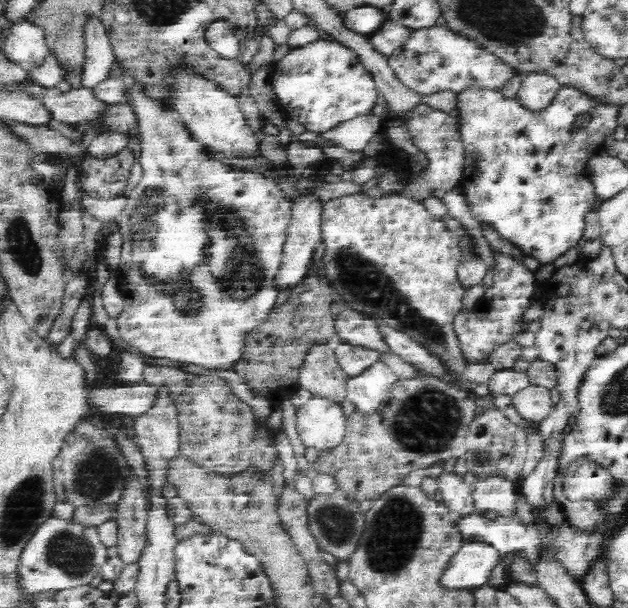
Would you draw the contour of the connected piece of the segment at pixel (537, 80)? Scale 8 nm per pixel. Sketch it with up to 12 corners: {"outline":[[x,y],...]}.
{"outline":[[530,73],[518,99],[529,110],[549,106],[561,88],[555,77]]}

